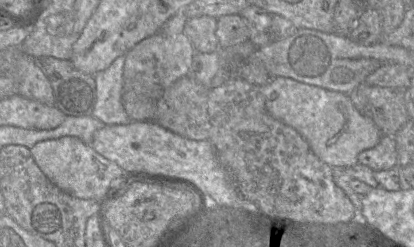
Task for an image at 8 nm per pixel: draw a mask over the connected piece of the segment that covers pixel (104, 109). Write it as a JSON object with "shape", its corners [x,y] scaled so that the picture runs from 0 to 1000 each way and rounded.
{"shape":[[[297,223],[258,279],[225,308],[232,385],[217,470],[254,506],[300,506],[316,494],[292,413],[300,247],[302,227]]]}

